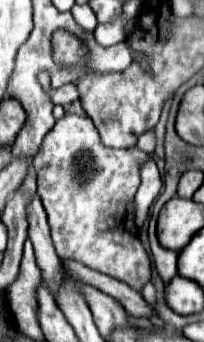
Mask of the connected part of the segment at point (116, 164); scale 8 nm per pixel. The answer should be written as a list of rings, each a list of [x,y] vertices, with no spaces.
[[[65,113],[55,123],[43,139],[39,157],[35,157],[35,171],[53,245],[61,259],[81,261],[137,291],[151,279],[151,261],[133,221],[133,197],[141,185],[141,167],[149,159],[151,155],[139,147],[107,149],[87,115]]]

